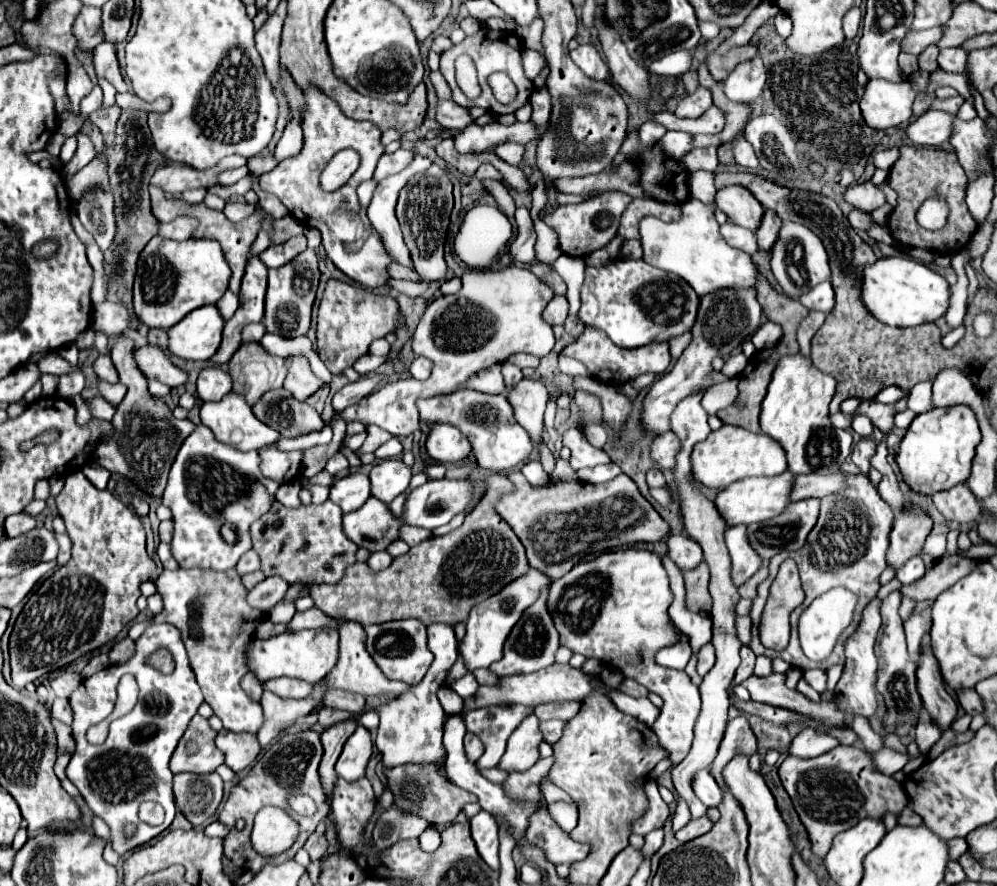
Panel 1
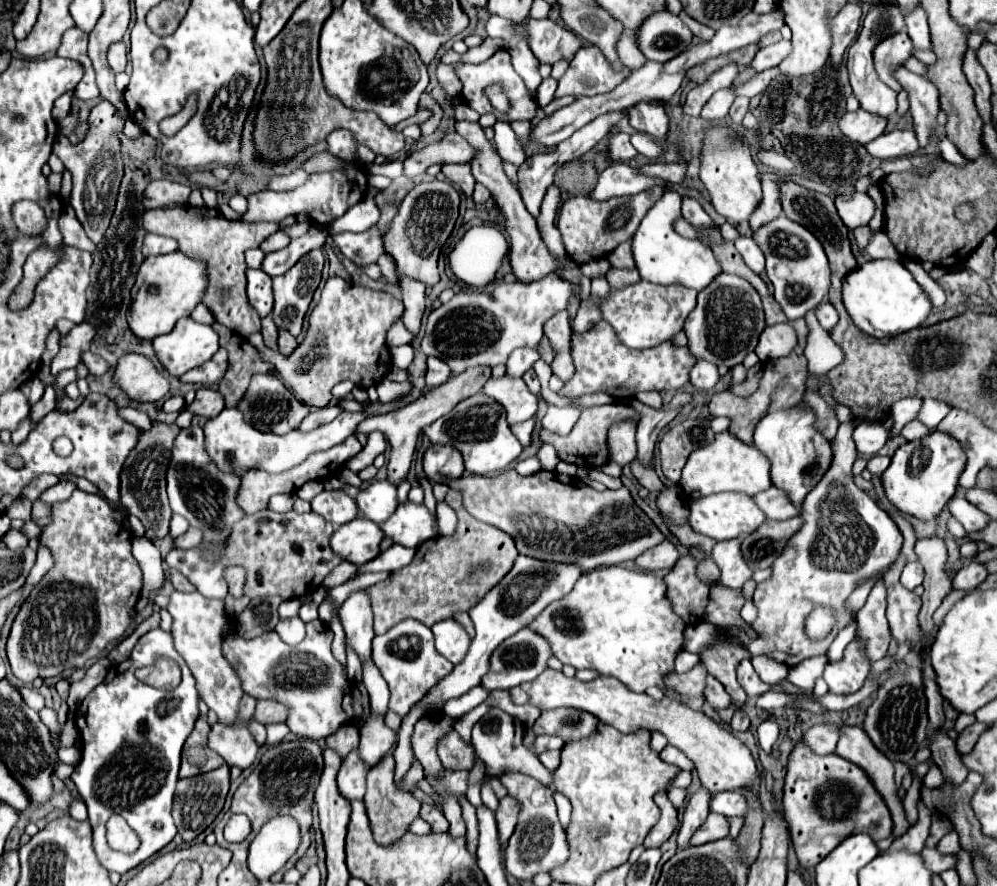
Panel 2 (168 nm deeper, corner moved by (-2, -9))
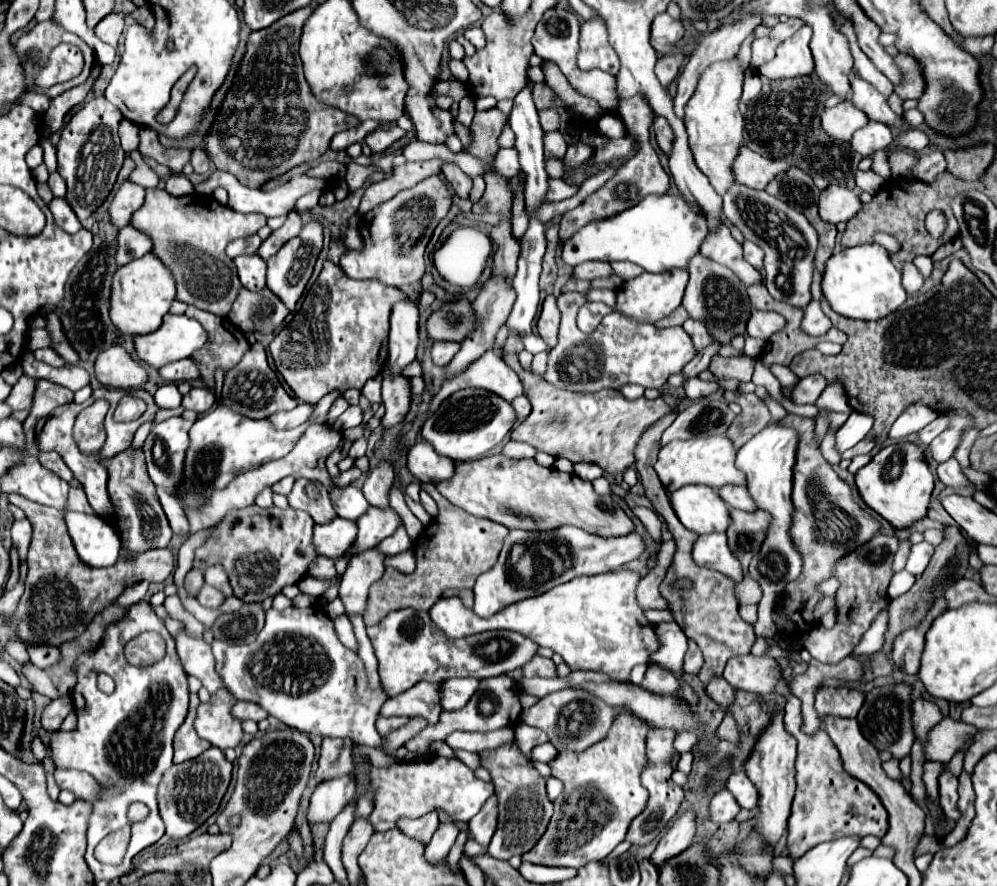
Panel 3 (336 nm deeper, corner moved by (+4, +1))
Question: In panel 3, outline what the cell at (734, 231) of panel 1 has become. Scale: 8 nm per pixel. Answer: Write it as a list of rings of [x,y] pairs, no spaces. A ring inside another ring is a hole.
[[[745,242],[743,250],[745,250],[745,260],[749,264],[753,264],[753,268],[763,270],[763,250],[757,244],[753,244],[753,242]]]

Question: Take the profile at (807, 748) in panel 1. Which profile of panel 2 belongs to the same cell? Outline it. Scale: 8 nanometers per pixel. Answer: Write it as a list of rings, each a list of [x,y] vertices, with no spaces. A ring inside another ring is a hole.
[[[815,724],[809,732],[805,732],[803,742],[811,752],[815,752],[819,756],[833,754],[837,740],[839,740],[837,728],[839,728],[837,724]]]

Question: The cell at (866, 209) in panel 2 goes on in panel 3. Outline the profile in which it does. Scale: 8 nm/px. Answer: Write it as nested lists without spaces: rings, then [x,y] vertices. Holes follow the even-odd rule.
[[[829,186],[819,196],[819,216],[829,224],[851,220],[859,208],[859,194],[845,186]]]

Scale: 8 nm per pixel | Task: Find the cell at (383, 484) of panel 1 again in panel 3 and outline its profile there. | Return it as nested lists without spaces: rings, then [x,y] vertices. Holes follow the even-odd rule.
[[[345,486],[345,488],[333,488],[331,500],[335,504],[337,516],[345,520],[357,520],[369,510],[369,504],[363,496],[363,492],[357,486]]]

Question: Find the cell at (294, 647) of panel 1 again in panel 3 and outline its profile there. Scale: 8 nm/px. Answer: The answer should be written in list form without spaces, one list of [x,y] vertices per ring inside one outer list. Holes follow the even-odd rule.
[[[317,606],[309,608],[287,608],[277,612],[269,608],[265,612],[265,626],[257,634],[257,640],[251,644],[227,644],[221,640],[213,640],[213,656],[215,656],[215,670],[223,680],[223,688],[227,688],[237,700],[255,702],[265,708],[271,716],[279,718],[283,724],[297,728],[305,734],[317,736],[339,736],[351,738],[353,742],[373,746],[389,756],[403,760],[407,756],[405,746],[395,751],[382,747],[381,736],[375,730],[375,718],[383,702],[387,700],[387,692],[383,686],[371,688],[367,670],[363,660],[349,648],[345,648],[339,638],[335,636],[331,618]]]

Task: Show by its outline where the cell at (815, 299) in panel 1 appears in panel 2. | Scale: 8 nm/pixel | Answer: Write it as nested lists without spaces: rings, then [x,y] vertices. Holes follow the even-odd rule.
[[[823,300],[823,302],[817,306],[815,314],[817,314],[819,324],[821,324],[827,332],[829,332],[829,330],[837,324],[837,320],[839,320],[839,314],[837,314],[837,310],[831,306],[829,300]]]

